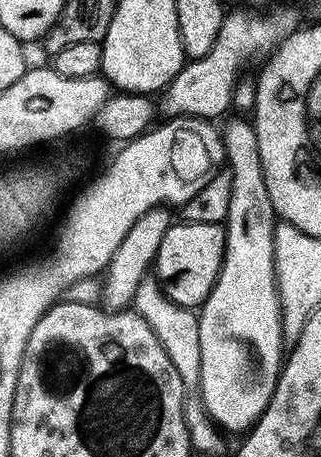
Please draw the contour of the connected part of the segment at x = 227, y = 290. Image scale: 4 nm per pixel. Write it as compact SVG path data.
M233 117L226 127L220 128L221 140L225 146L225 162L227 170L231 173L233 180L230 189L230 205L227 222L225 228L225 256L223 257L223 265L219 277L215 281L215 285L209 290L209 296L200 304L197 324L199 325L199 357L201 358L201 369L199 372L199 388L201 387L200 406L204 407L206 416L222 432L241 431L245 433L252 428L253 424L261 418L261 414L267 409L267 405L273 396L273 390L277 384L277 376L281 373L283 366L283 351L281 355L281 343L283 344L283 332L281 329L281 296L277 293L277 274L275 273L275 261L273 260L273 229L275 226L275 216L273 214L273 206L271 205L271 197L267 193L267 185L263 177L263 161L259 157L259 141L257 140L256 126L248 118Z

